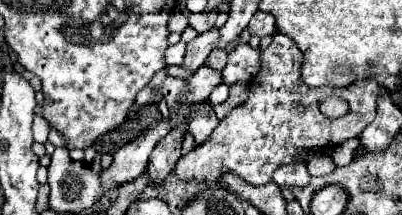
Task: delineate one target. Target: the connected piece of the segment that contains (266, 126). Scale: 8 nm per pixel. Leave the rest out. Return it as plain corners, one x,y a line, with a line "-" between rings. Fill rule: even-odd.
274,34
272,44
260,50
260,64
248,100
230,110
204,144
178,160
176,174
182,180
216,182
224,172
234,172
246,182
260,186
272,180
278,166
294,162
300,150
332,148
350,138
358,138
376,116
380,86
372,78
358,80
346,88
310,88
300,80
300,64
294,64
294,42
284,34
-
328,96
346,100
350,106
348,114
342,118
324,116
320,102

